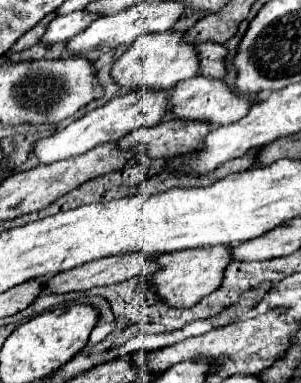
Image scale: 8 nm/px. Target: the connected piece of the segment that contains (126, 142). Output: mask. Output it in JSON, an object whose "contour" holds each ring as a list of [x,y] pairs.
{"contour":[[[166,120],[152,128],[138,128],[118,140],[118,146],[124,150],[132,150],[138,144],[144,144],[144,152],[150,158],[170,158],[182,152],[190,152],[190,148],[198,148],[202,140],[210,132],[210,124],[202,124],[202,120]]]}

